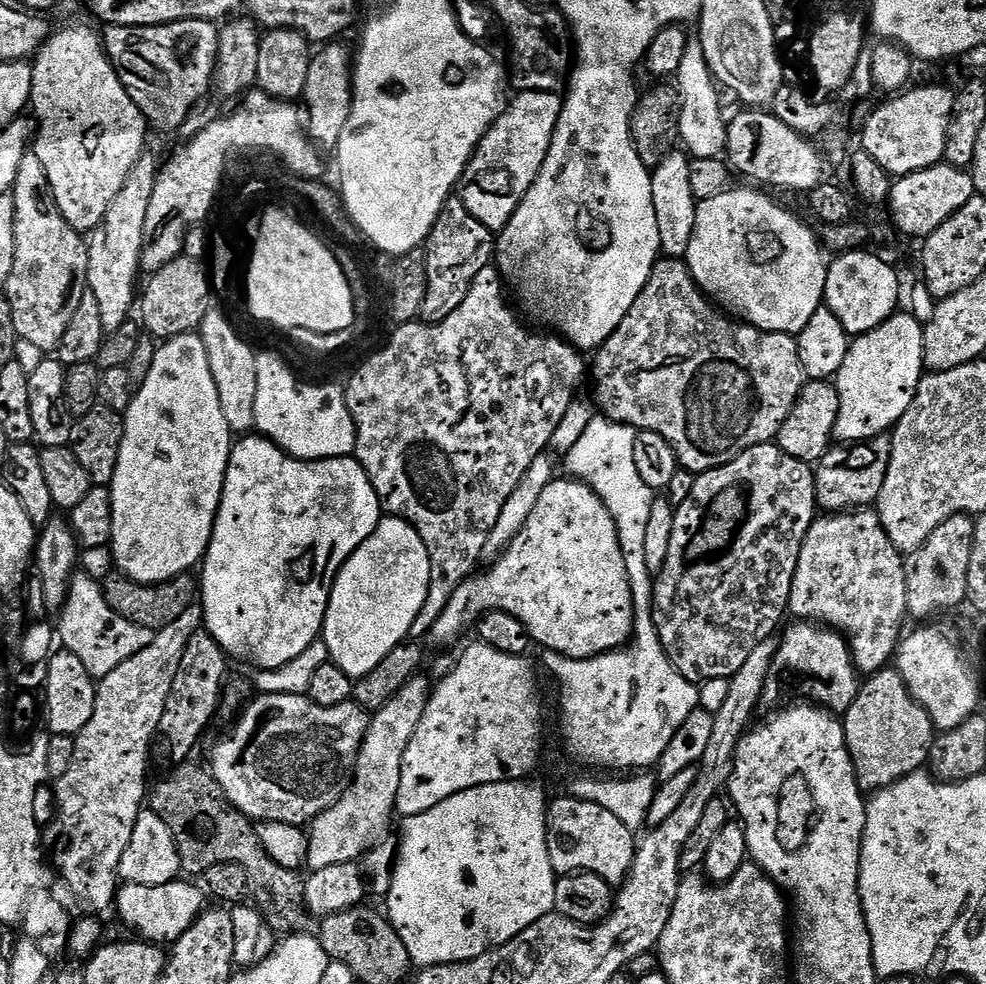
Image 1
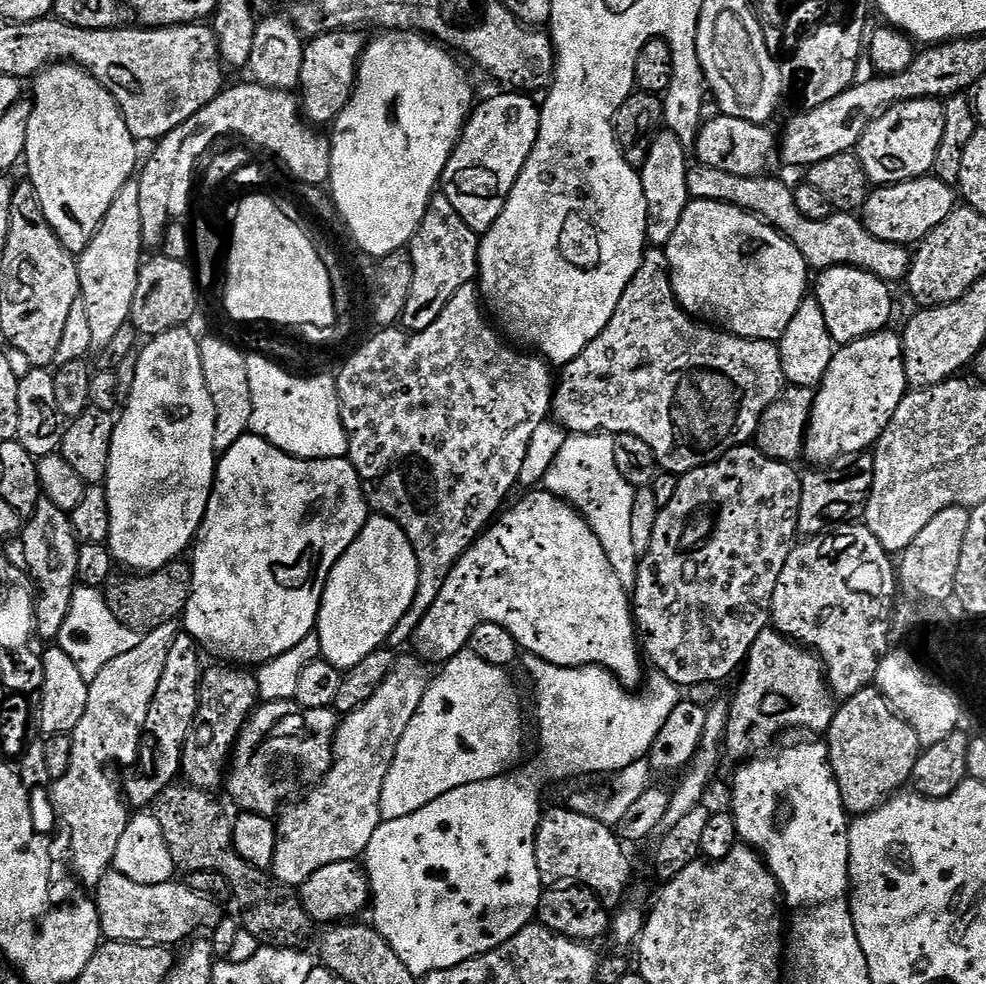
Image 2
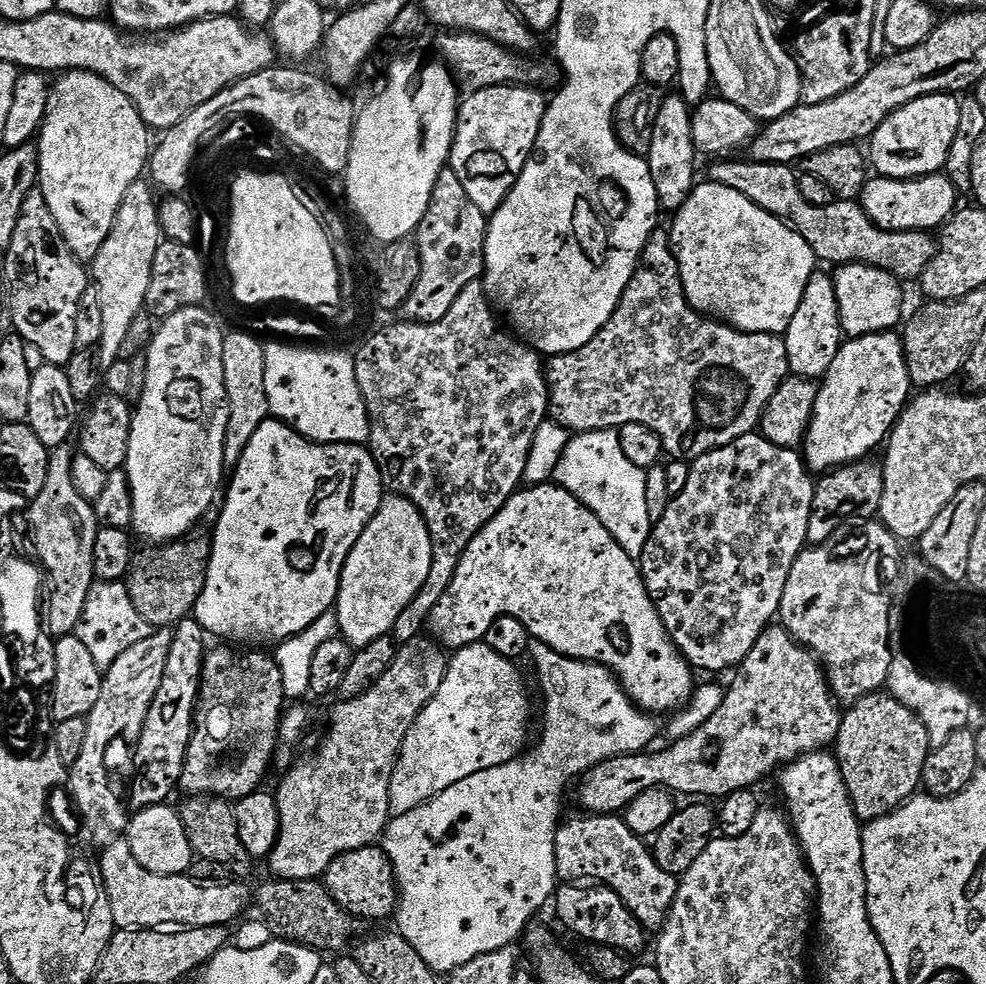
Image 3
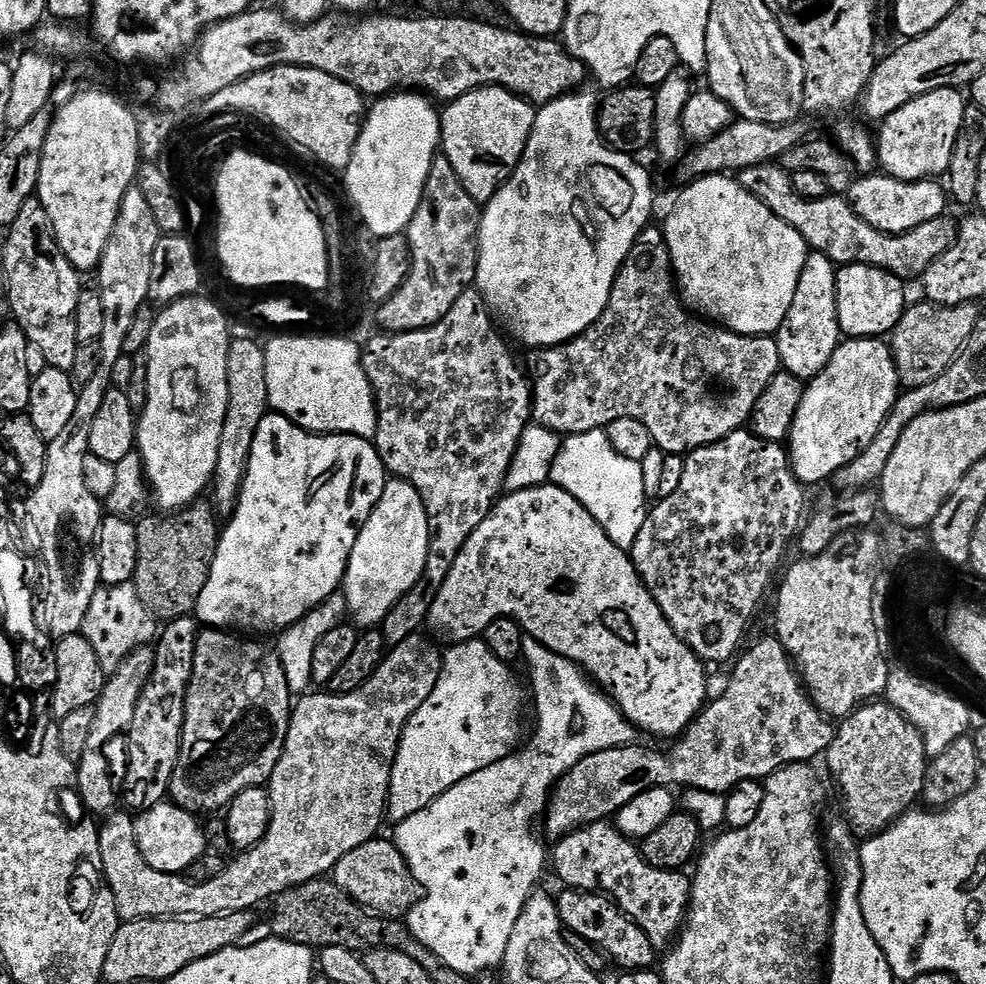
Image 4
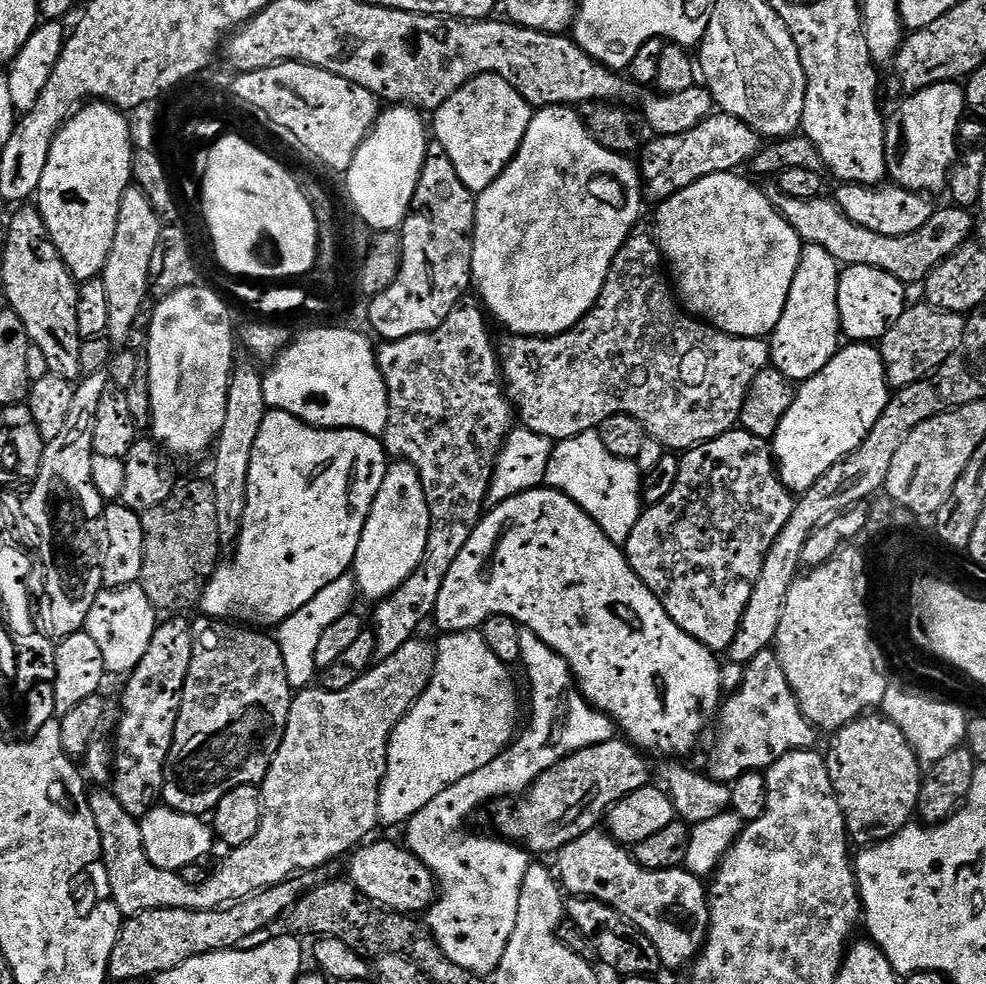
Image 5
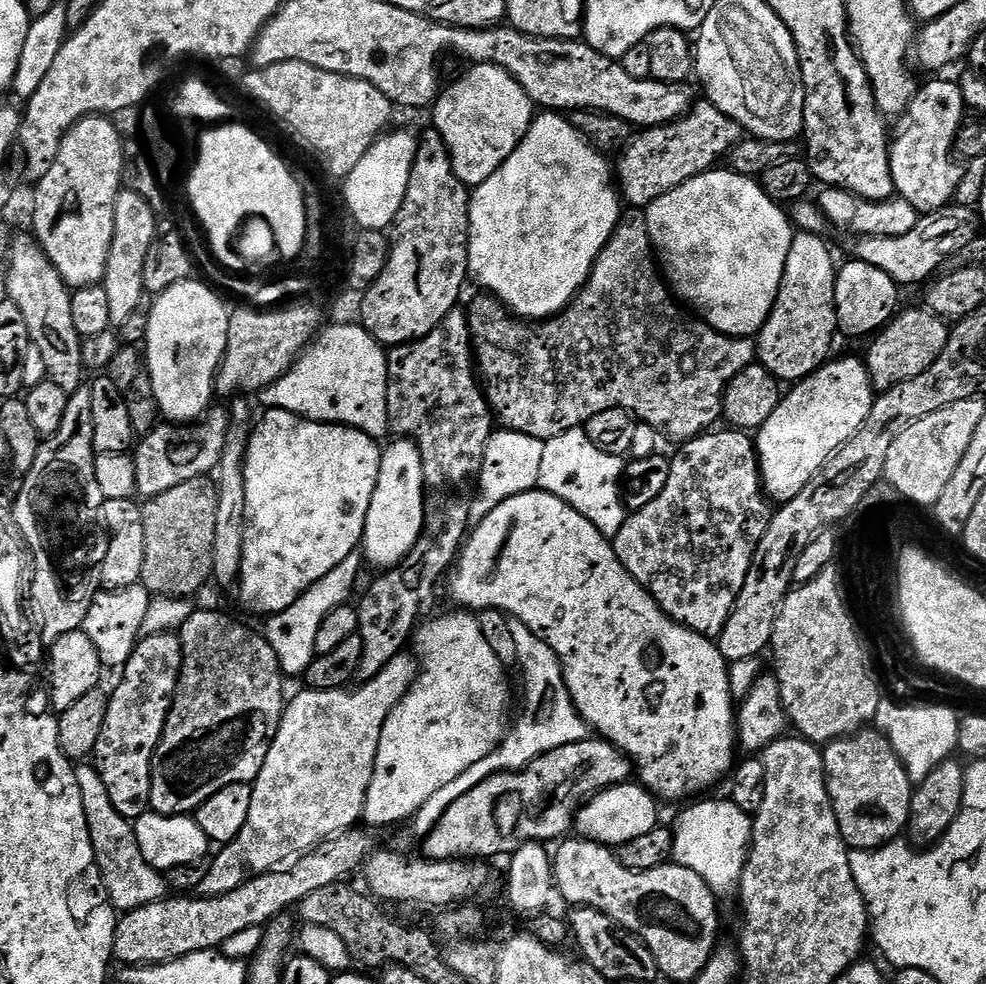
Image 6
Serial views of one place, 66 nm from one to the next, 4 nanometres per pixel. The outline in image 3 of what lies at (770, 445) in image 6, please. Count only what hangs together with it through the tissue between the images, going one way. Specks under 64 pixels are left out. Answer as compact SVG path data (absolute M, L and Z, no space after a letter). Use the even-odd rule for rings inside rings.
M895 331L875 332L873 336L857 336L841 343L834 362L830 362L822 383L817 387L812 417L802 443L803 461L813 473L823 474L845 464L865 459L876 447L887 441L900 413L909 403L908 391L913 391L908 377L908 363L904 357L903 339Z

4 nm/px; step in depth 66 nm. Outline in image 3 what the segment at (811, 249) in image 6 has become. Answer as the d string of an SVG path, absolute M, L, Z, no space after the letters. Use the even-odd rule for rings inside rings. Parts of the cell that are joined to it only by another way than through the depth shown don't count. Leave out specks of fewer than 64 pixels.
M823 270L812 273L810 282L806 282L806 292L802 294L802 302L798 302L798 312L794 314L783 337L788 366L795 375L820 378L827 373L830 362L834 362L842 343L836 282L829 273L828 276Z

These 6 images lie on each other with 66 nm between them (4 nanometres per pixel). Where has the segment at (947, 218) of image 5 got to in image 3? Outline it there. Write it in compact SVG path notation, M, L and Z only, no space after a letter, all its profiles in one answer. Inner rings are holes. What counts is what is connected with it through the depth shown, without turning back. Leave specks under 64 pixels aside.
M724 158L713 163L716 165L712 168L711 183L730 186L730 190L738 190L738 194L746 194L746 198L750 198L758 206L762 206L762 210L766 210L771 216L777 216L779 220L783 220L798 234L802 234L802 238L806 238L806 242L810 242L817 261L824 263L825 260L826 263L832 264L831 266L869 264L871 268L886 270L901 282L907 282L907 280L916 282L923 276L926 266L934 258L937 241L933 237L931 240L931 235L928 232L887 232L882 230L865 214L864 209L856 200L833 199L832 204L812 205L800 193L800 184L796 181L795 174L792 173L793 169L787 164L758 162L751 158L745 158L745 160L730 159L734 158Z

